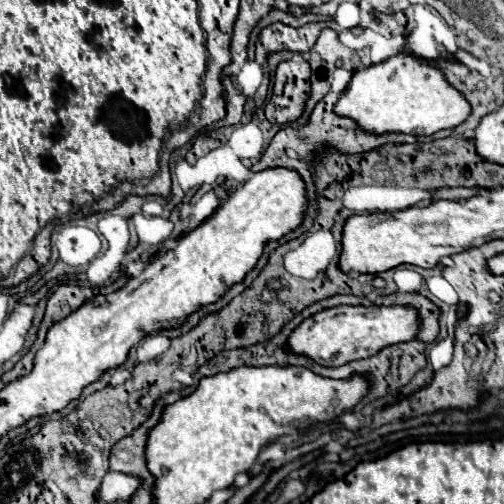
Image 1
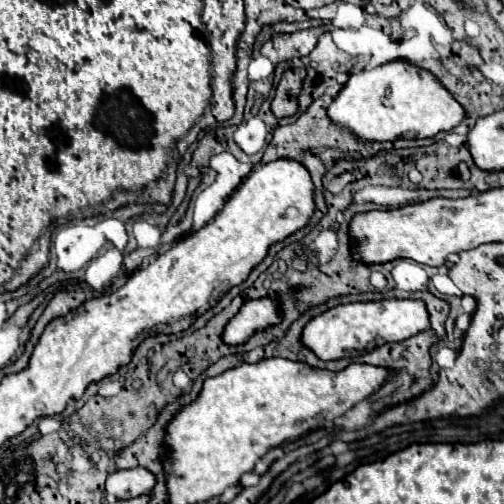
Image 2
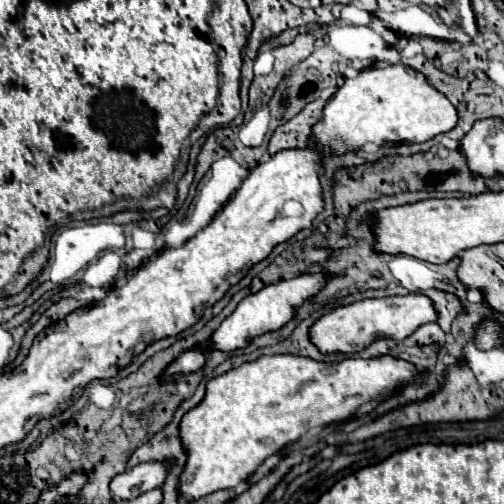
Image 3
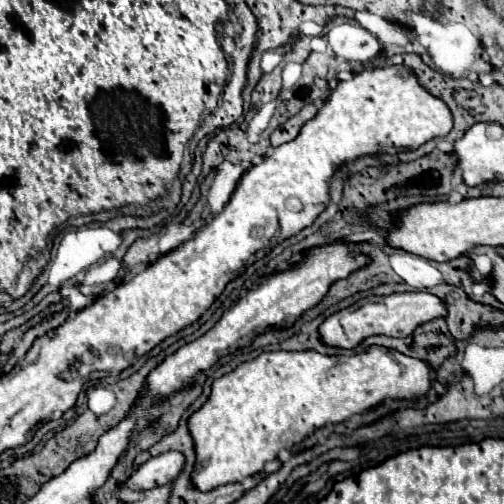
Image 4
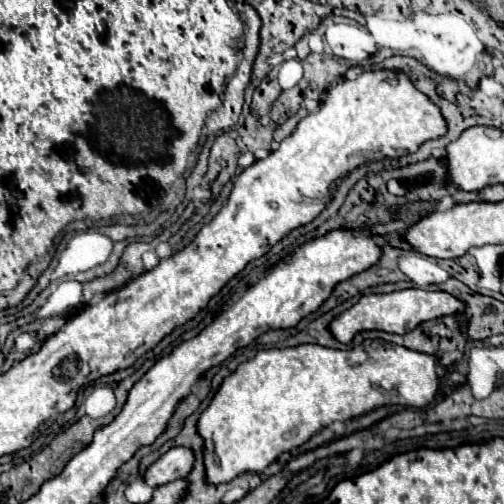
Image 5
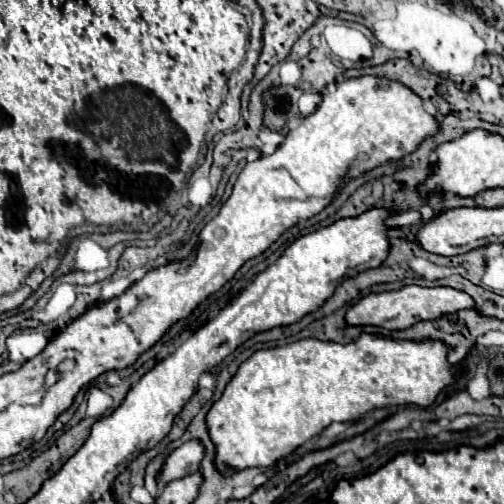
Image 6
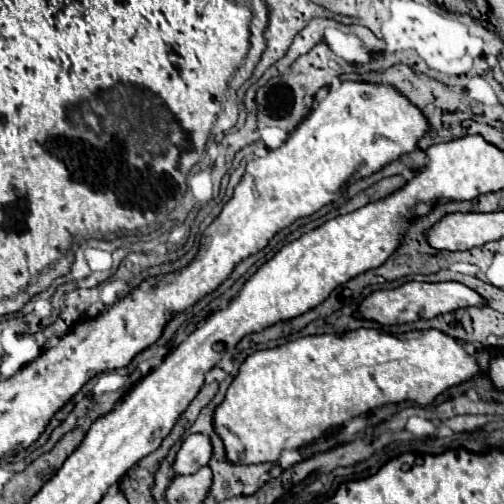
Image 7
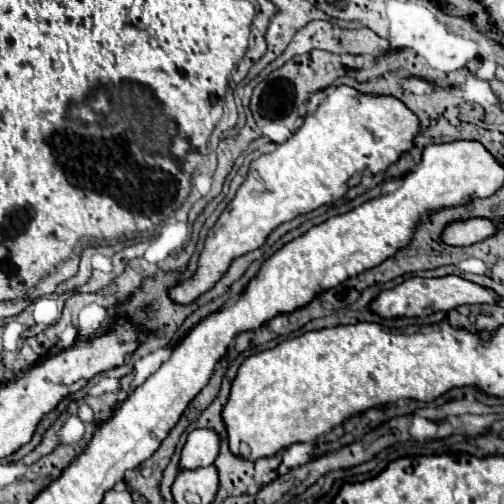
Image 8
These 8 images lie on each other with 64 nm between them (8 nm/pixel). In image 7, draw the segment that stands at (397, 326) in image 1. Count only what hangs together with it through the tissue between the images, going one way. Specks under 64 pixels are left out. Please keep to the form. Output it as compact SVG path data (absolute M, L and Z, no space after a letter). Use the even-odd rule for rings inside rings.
M406 282L400 288L394 290L378 290L372 292L368 298L362 300L358 310L354 312L354 318L362 320L372 320L382 326L398 326L398 324L408 324L416 322L420 318L436 318L446 312L454 312L456 308L468 308L468 306L480 306L484 300L470 288L458 282L438 282L438 284L426 284L426 282Z

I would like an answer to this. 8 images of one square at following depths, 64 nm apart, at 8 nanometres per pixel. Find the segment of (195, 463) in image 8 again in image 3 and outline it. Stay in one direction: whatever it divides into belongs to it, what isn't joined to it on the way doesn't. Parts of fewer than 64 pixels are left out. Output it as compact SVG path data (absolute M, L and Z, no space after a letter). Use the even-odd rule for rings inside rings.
M146 462L138 464L132 470L126 470L122 474L116 474L110 484L110 492L116 498L136 498L152 488L162 486L166 478L166 466L162 462Z

